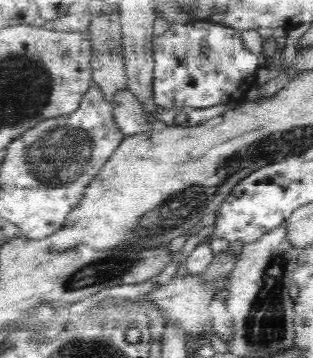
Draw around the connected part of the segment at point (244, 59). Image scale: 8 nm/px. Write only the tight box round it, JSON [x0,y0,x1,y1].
[152,24,259,108]

